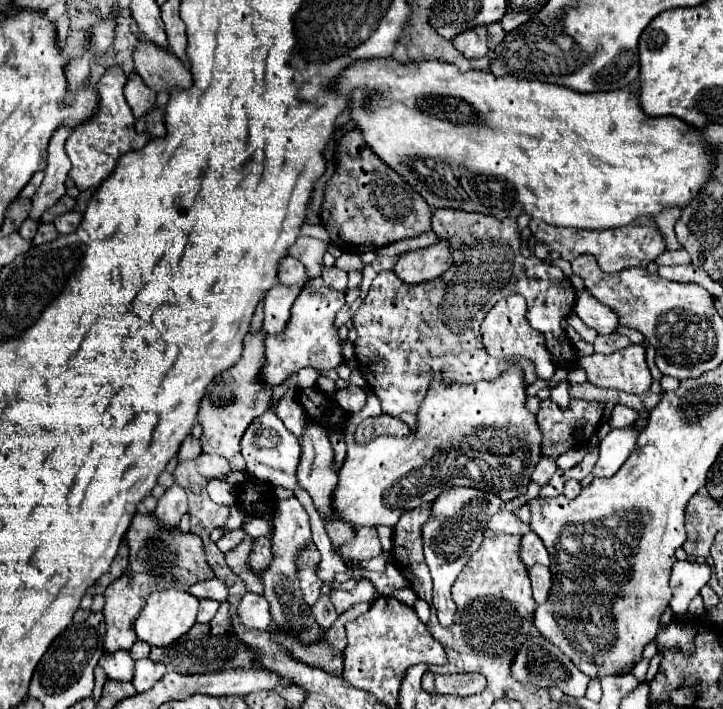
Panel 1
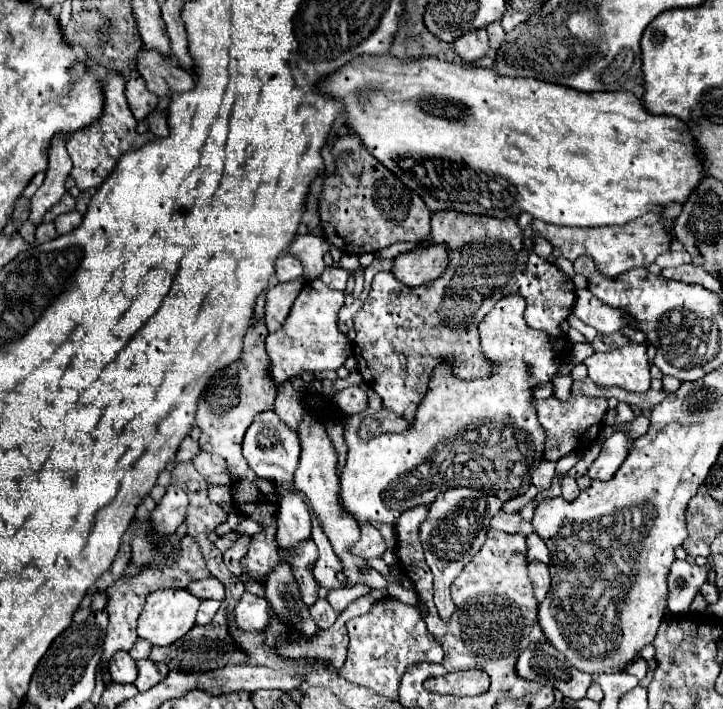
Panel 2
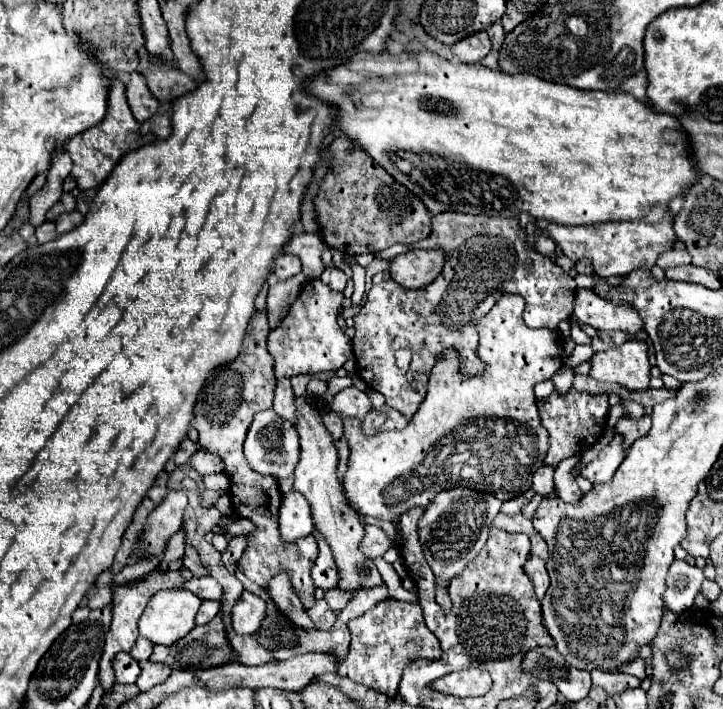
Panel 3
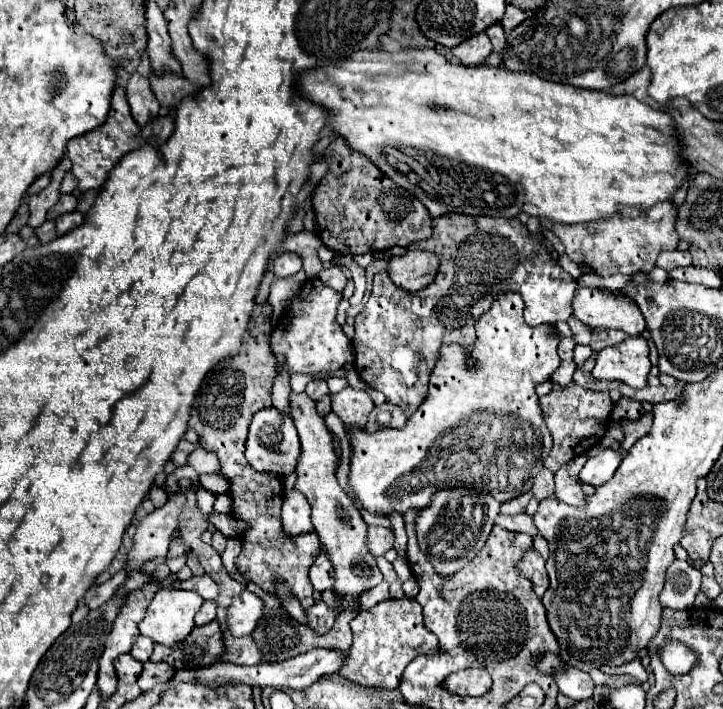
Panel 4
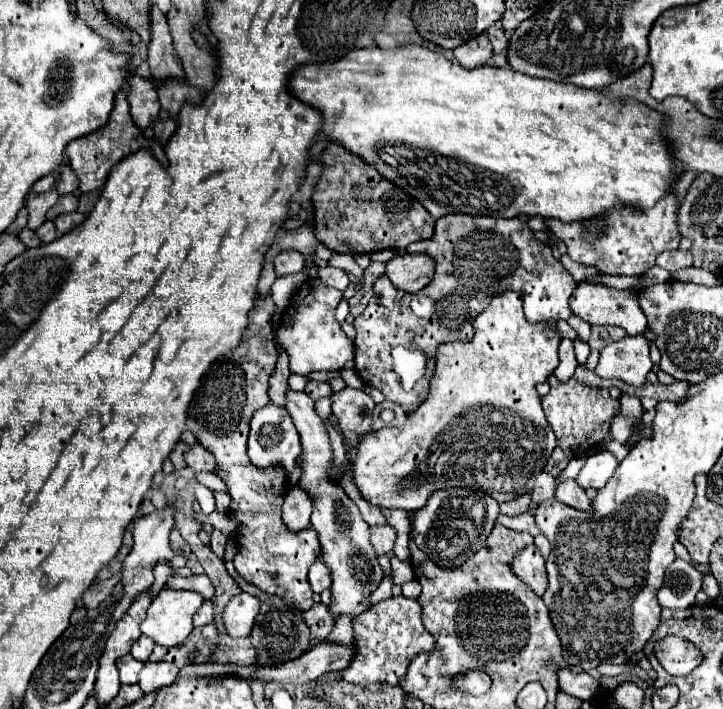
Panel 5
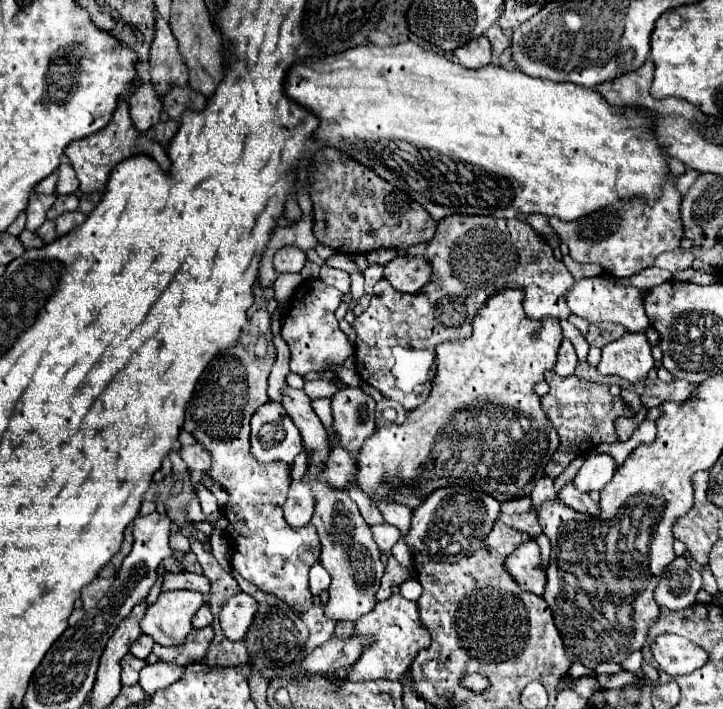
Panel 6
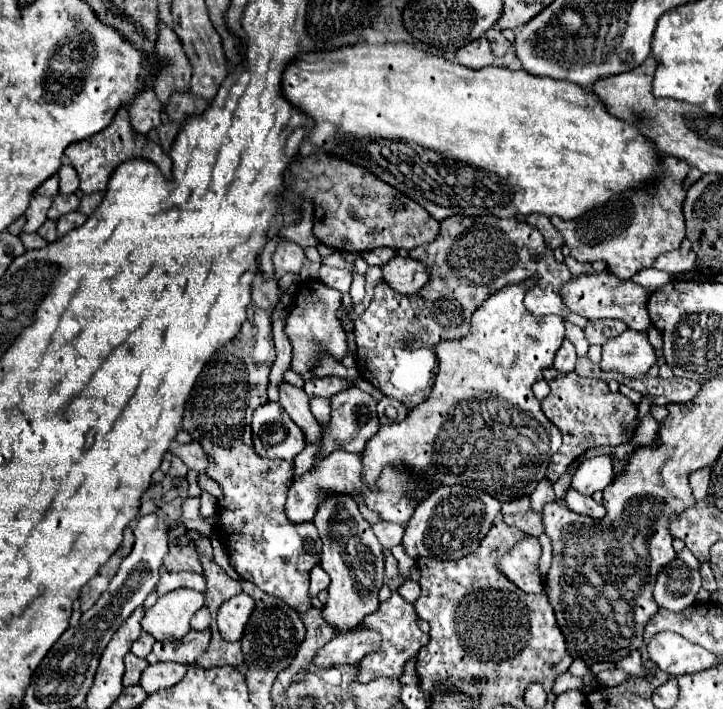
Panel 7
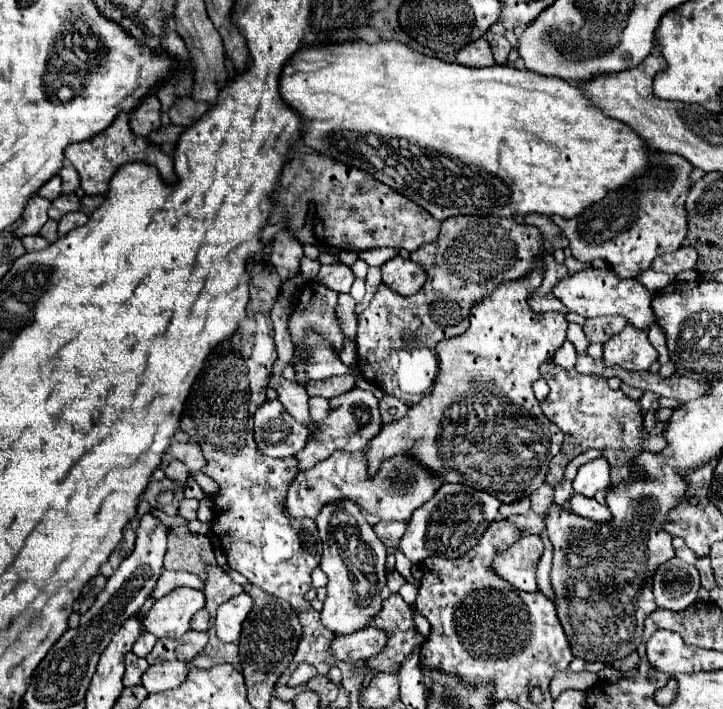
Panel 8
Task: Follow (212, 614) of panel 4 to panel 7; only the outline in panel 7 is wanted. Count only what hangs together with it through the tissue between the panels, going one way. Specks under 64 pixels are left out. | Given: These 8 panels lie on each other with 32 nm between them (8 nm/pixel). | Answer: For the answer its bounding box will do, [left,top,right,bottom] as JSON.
[192,606,212,630]

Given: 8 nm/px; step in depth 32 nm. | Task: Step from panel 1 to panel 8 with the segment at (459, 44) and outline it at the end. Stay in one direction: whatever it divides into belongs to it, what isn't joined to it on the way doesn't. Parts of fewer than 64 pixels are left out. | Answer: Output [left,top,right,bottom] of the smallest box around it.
[456,38,494,68]

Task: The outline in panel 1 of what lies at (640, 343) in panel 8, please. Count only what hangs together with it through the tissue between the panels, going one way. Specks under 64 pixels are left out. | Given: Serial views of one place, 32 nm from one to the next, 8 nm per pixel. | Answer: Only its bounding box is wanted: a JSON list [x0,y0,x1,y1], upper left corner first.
[580,344,652,394]

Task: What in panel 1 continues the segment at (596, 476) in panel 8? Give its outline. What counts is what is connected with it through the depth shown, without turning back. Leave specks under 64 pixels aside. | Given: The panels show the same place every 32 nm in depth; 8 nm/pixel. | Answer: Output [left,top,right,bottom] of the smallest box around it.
[592,424,640,478]

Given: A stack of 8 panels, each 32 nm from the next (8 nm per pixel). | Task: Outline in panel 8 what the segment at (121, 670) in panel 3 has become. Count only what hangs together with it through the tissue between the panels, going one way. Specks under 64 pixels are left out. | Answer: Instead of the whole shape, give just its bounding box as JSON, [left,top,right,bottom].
[124,652,148,686]

